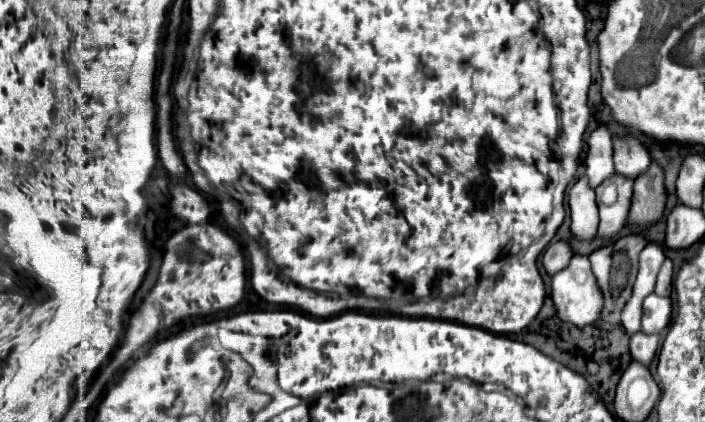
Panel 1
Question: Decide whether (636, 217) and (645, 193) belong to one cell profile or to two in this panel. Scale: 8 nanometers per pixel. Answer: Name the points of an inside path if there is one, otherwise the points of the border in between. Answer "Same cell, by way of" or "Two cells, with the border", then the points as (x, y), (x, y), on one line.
Same cell, by way of (641, 205)

